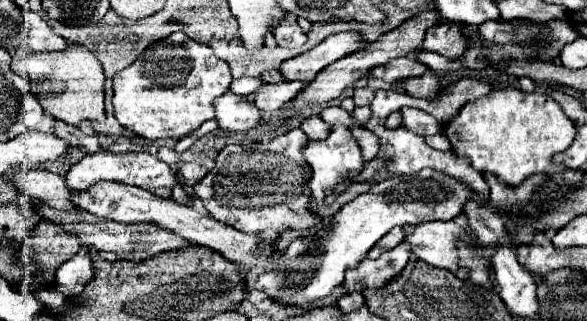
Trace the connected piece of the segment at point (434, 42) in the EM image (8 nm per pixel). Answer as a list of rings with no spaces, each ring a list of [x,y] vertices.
[[[452,22],[436,24],[426,32],[426,38],[424,38],[424,50],[438,52],[450,60],[460,58],[468,48],[468,44],[470,44],[470,38],[464,36],[462,24],[452,24]]]

